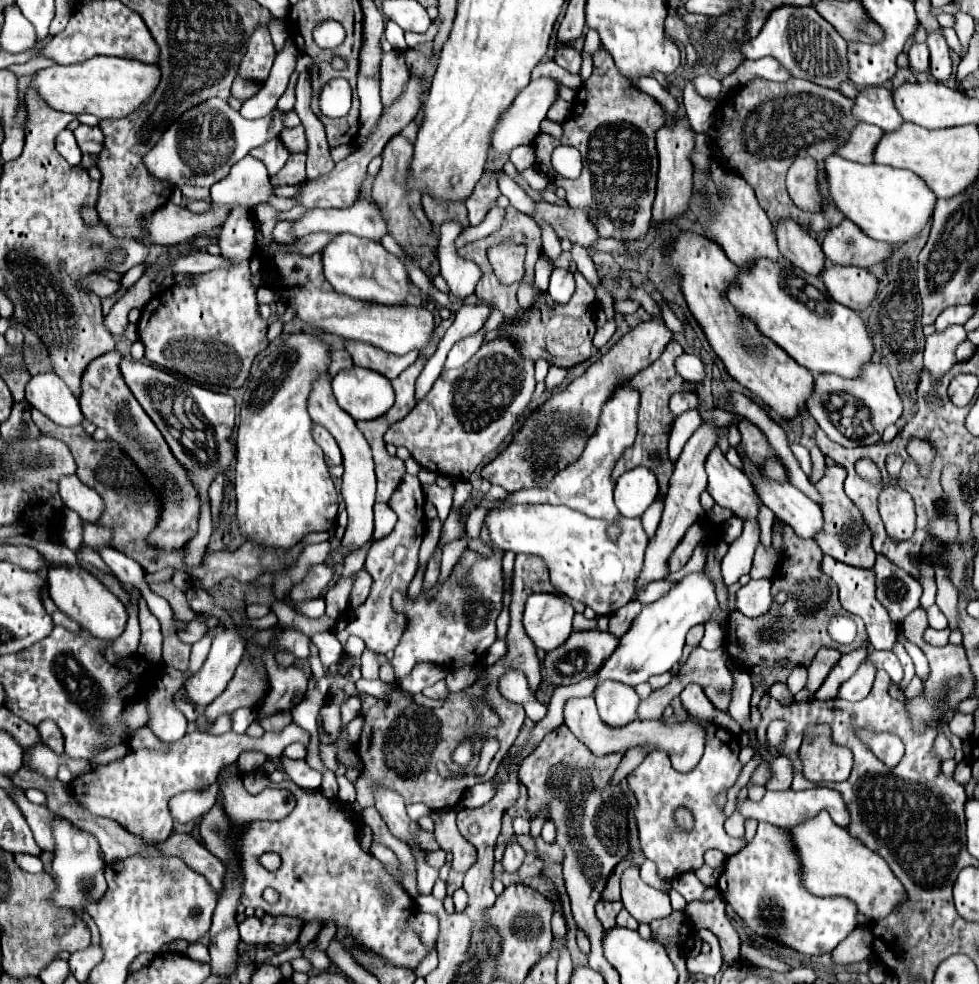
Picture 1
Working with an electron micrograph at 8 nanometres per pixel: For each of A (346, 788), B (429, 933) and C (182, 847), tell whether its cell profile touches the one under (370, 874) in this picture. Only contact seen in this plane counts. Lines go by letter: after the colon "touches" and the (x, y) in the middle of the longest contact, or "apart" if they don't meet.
A: touches (340, 801)
B: touches (417, 933)
C: touches (213, 854)

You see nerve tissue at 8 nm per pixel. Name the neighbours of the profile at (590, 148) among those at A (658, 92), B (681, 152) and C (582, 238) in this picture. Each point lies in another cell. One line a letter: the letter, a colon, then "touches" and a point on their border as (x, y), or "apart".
A: touches (650, 95)
B: touches (657, 171)
C: touches (589, 217)

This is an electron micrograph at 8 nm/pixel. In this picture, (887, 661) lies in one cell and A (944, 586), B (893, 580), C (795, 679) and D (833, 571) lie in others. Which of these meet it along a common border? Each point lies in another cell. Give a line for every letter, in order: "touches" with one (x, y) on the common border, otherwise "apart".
A: apart
B: apart
C: apart
D: touches (881, 649)

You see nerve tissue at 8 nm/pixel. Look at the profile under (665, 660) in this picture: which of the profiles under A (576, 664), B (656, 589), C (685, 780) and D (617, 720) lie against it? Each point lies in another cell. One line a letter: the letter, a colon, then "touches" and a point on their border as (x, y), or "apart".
A: touches (609, 656)
B: touches (659, 597)
C: apart
D: touches (617, 681)

